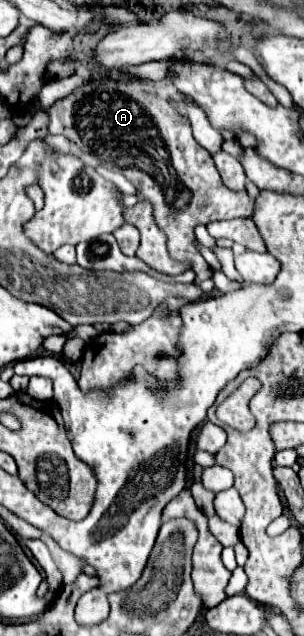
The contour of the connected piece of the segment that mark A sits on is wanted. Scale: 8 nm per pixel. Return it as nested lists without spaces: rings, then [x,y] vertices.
[[[92,78],[80,84],[66,98],[56,100],[48,108],[42,108],[42,112],[46,112],[48,116],[48,134],[64,134],[76,146],[80,146],[82,152],[94,154],[104,166],[114,166],[122,170],[122,174],[138,188],[140,196],[152,202],[154,218],[168,236],[170,256],[174,260],[192,264],[192,270],[196,272],[196,284],[204,278],[210,278],[210,266],[194,246],[196,224],[208,224],[214,220],[252,218],[254,200],[248,196],[246,190],[234,192],[222,184],[212,156],[200,144],[196,144],[192,128],[188,126],[188,118],[180,114],[170,100],[162,98],[150,82],[140,78]]]

